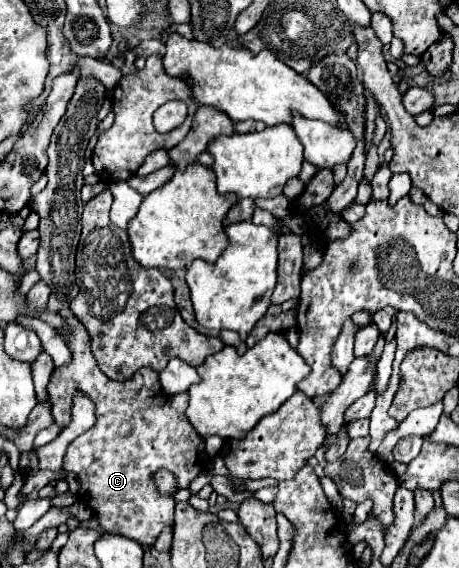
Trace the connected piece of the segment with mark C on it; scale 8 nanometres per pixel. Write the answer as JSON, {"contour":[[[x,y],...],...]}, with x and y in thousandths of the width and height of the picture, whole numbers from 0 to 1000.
{"contour":[[[146,560],[146,570],[159,581],[155,592],[142,592],[146,606],[159,620],[159,637],[150,644],[120,648],[111,658],[111,669],[102,680],[102,690],[111,697],[111,711],[115,711],[111,725],[115,725],[120,746],[142,754],[150,746],[150,736],[155,736],[155,697],[168,687],[168,690],[190,694],[207,708],[211,743],[194,761],[185,761],[181,768],[172,768],[168,775],[159,775],[150,782],[137,824],[146,831],[172,835],[176,859],[168,866],[168,877],[181,880],[198,894],[220,933],[246,937],[246,940],[268,940],[277,947],[298,951],[307,961],[333,961],[333,954],[346,947],[351,933],[359,926],[377,923],[377,891],[381,891],[381,880],[373,873],[351,873],[342,866],[342,859],[333,856],[333,849],[329,849],[333,831],[342,831],[346,824],[364,824],[386,838],[386,856],[412,856],[416,845],[434,831],[447,831],[451,817],[455,817],[455,803],[442,789],[442,771],[416,754],[416,746],[407,743],[407,732],[403,732],[407,694],[386,694],[386,697],[364,694],[351,704],[355,687],[346,680],[342,658],[333,651],[320,651],[320,648],[303,651],[277,673],[251,673],[251,669],[233,665],[211,648],[211,637],[198,623],[194,588],[190,588],[185,574],[176,567],[168,567],[163,560]]]}

